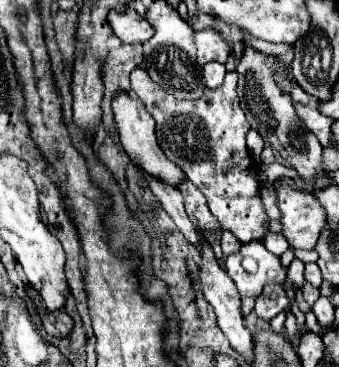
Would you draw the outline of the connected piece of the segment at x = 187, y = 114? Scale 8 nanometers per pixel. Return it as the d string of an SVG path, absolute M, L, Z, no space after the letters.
M141 67L131 73L131 89L157 121L159 147L183 169L187 179L199 187L207 199L209 211L221 223L221 229L231 231L241 243L261 239L267 233L269 217L261 207L259 183L255 179L257 167L253 167L251 153L245 145L249 123L239 107L237 73L227 73L221 87L205 89L201 99L195 101L175 99Z

